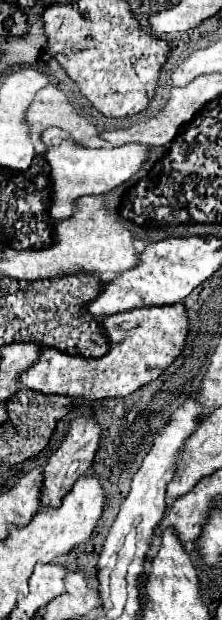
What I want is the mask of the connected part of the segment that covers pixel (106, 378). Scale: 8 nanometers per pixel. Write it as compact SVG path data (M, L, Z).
M162 306L162 308L138 308L120 312L102 320L102 328L110 338L110 352L102 358L70 356L54 348L42 348L38 362L20 376L24 388L60 394L82 400L124 398L142 386L156 380L172 362L182 354L186 346L186 334L190 330L186 306Z

